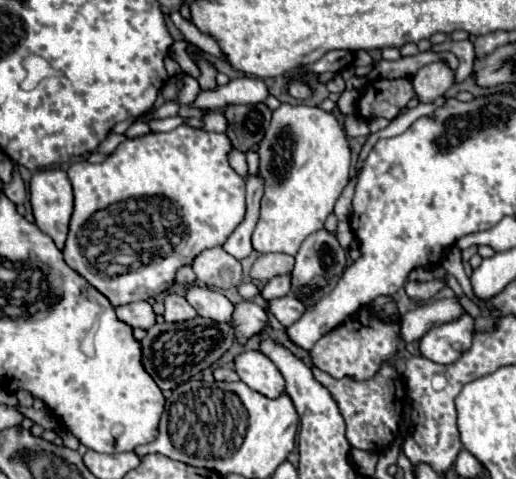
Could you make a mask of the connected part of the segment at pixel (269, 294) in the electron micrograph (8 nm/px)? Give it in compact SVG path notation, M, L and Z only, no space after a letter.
M281 274L281 276L275 276L271 278L263 290L261 290L261 296L265 300L271 300L271 298L281 298L281 296L287 296L293 292L293 282L291 282L291 274Z

